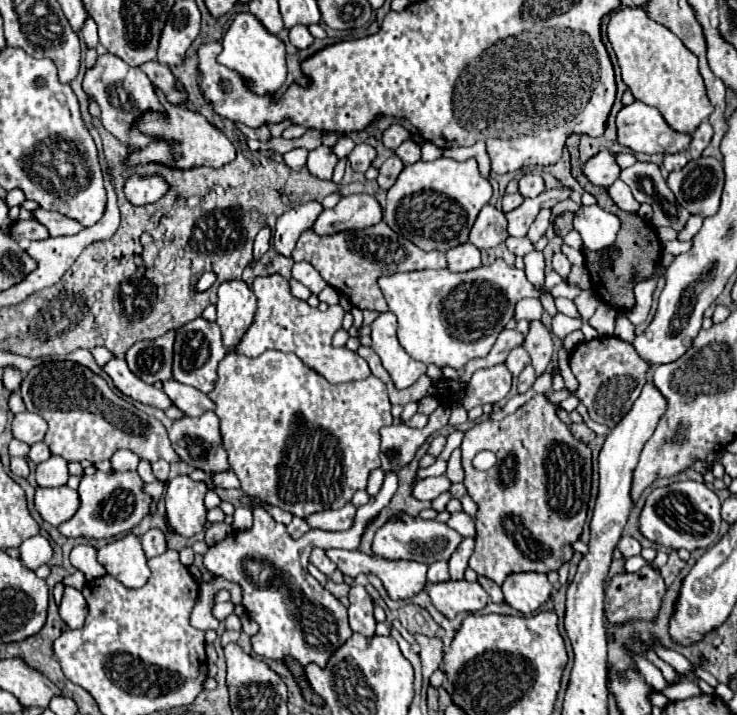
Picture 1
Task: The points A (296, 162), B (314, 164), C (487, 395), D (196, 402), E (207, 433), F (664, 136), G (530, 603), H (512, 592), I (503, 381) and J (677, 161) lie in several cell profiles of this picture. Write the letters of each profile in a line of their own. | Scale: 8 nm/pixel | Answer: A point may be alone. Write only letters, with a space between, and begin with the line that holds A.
A
B
C I
D
E
F
G H
J

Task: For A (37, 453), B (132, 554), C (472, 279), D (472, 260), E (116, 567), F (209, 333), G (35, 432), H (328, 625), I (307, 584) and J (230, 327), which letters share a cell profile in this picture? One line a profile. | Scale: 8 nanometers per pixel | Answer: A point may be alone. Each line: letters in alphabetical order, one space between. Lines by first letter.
A
B E
C
D
F
G
H I
J

